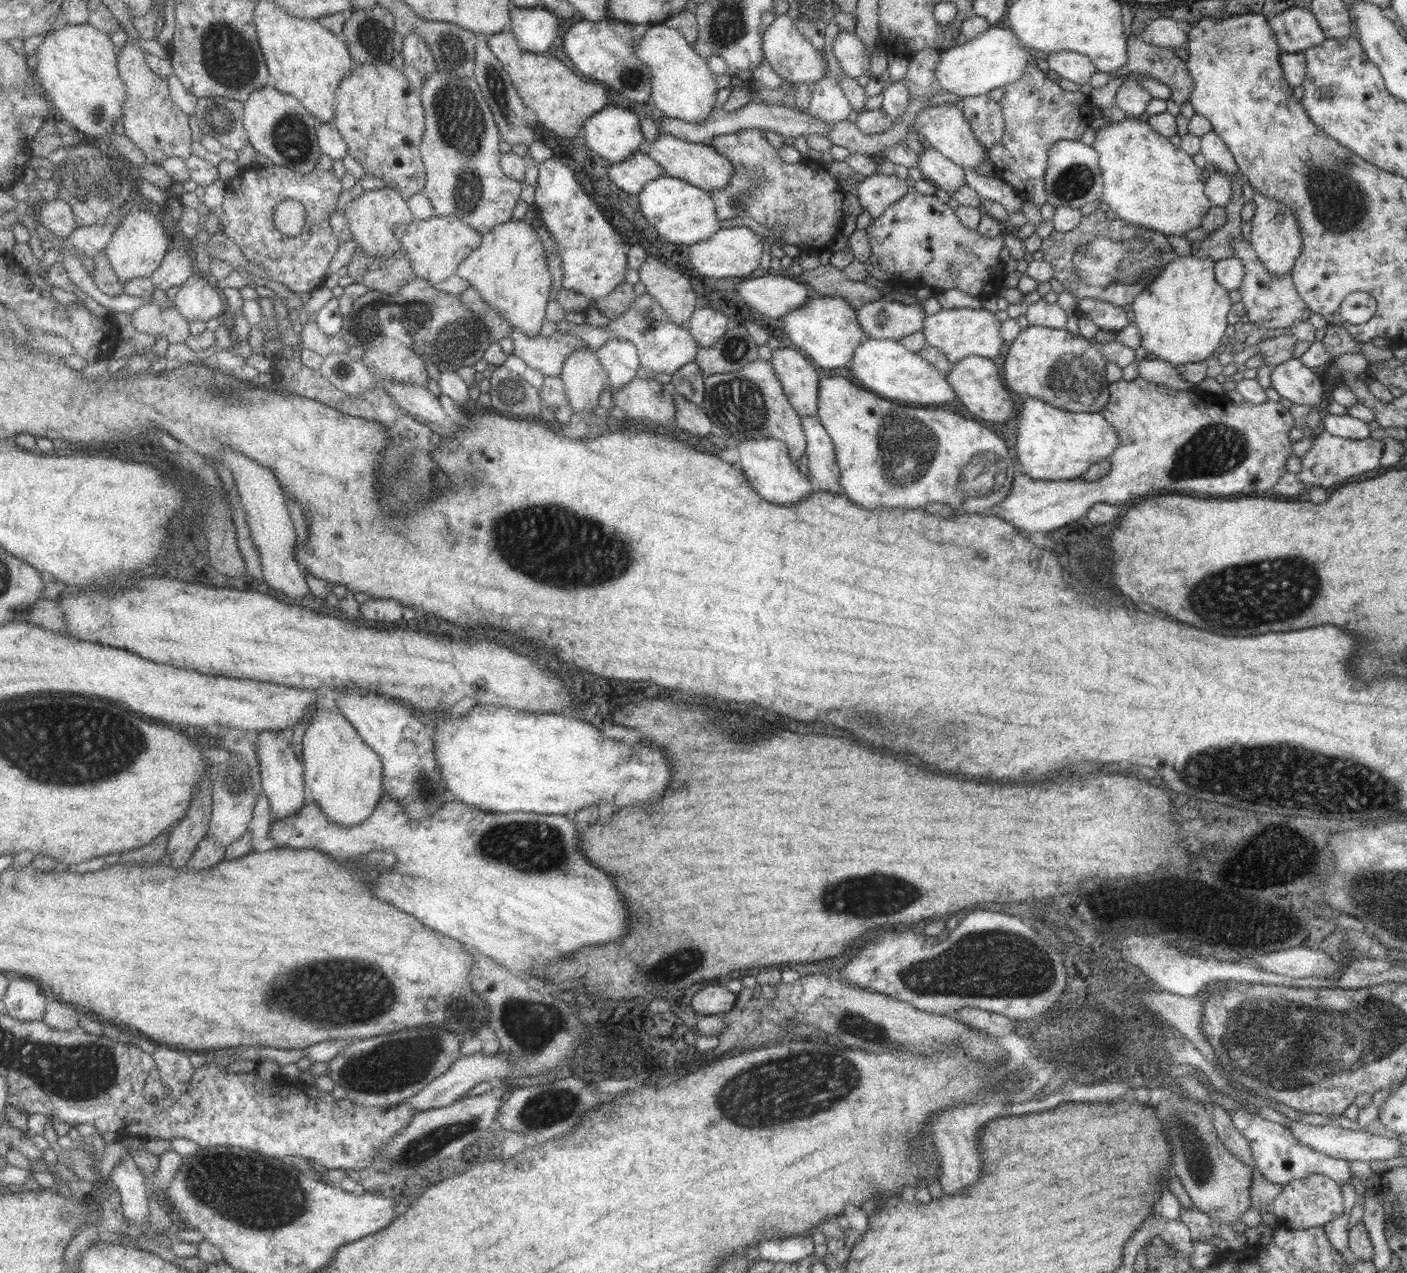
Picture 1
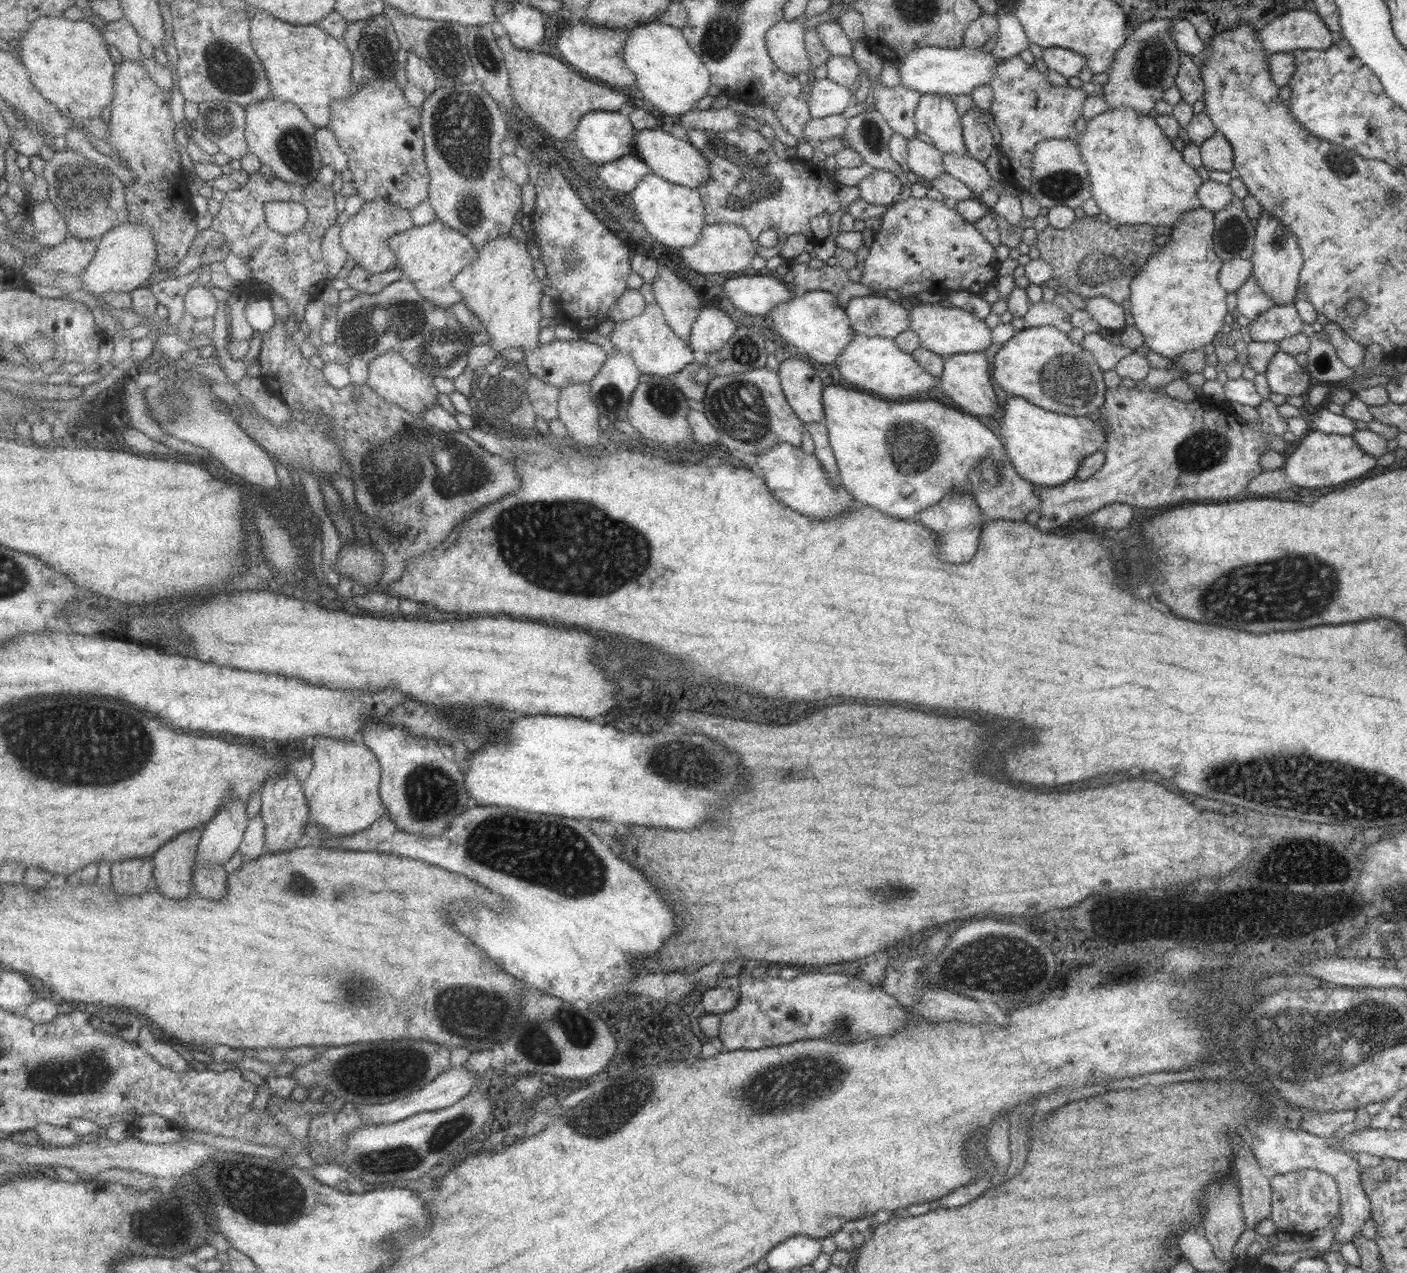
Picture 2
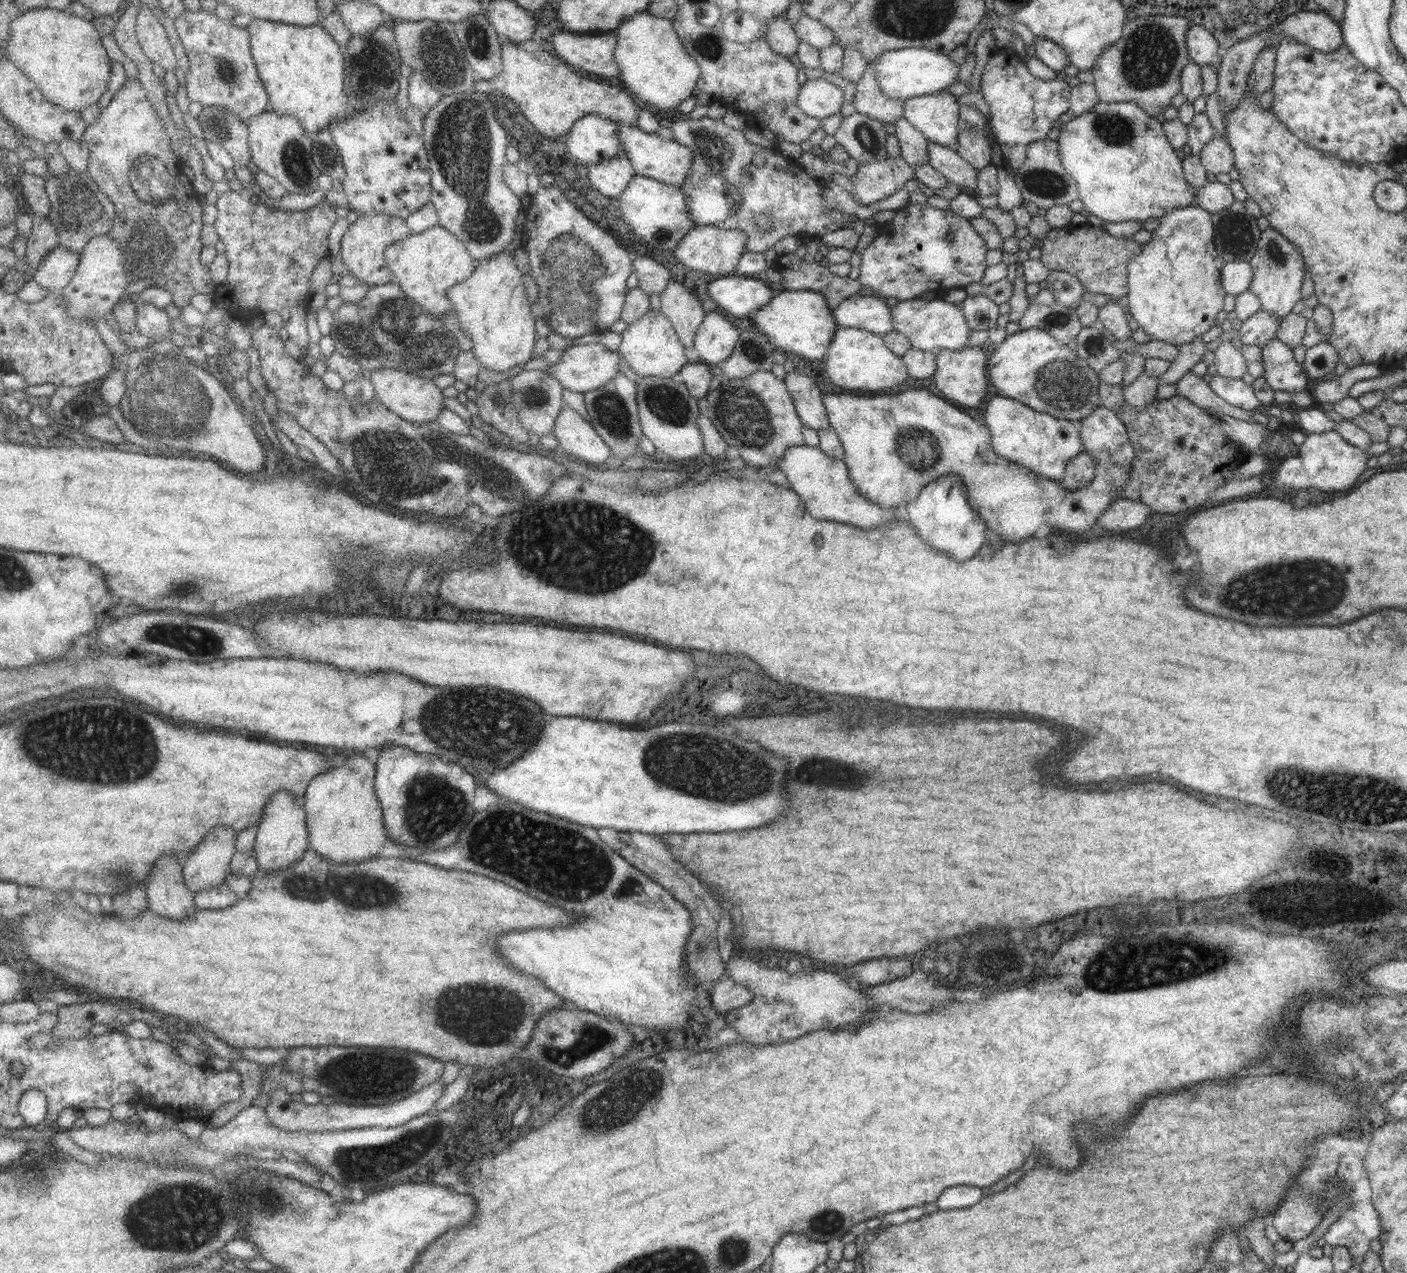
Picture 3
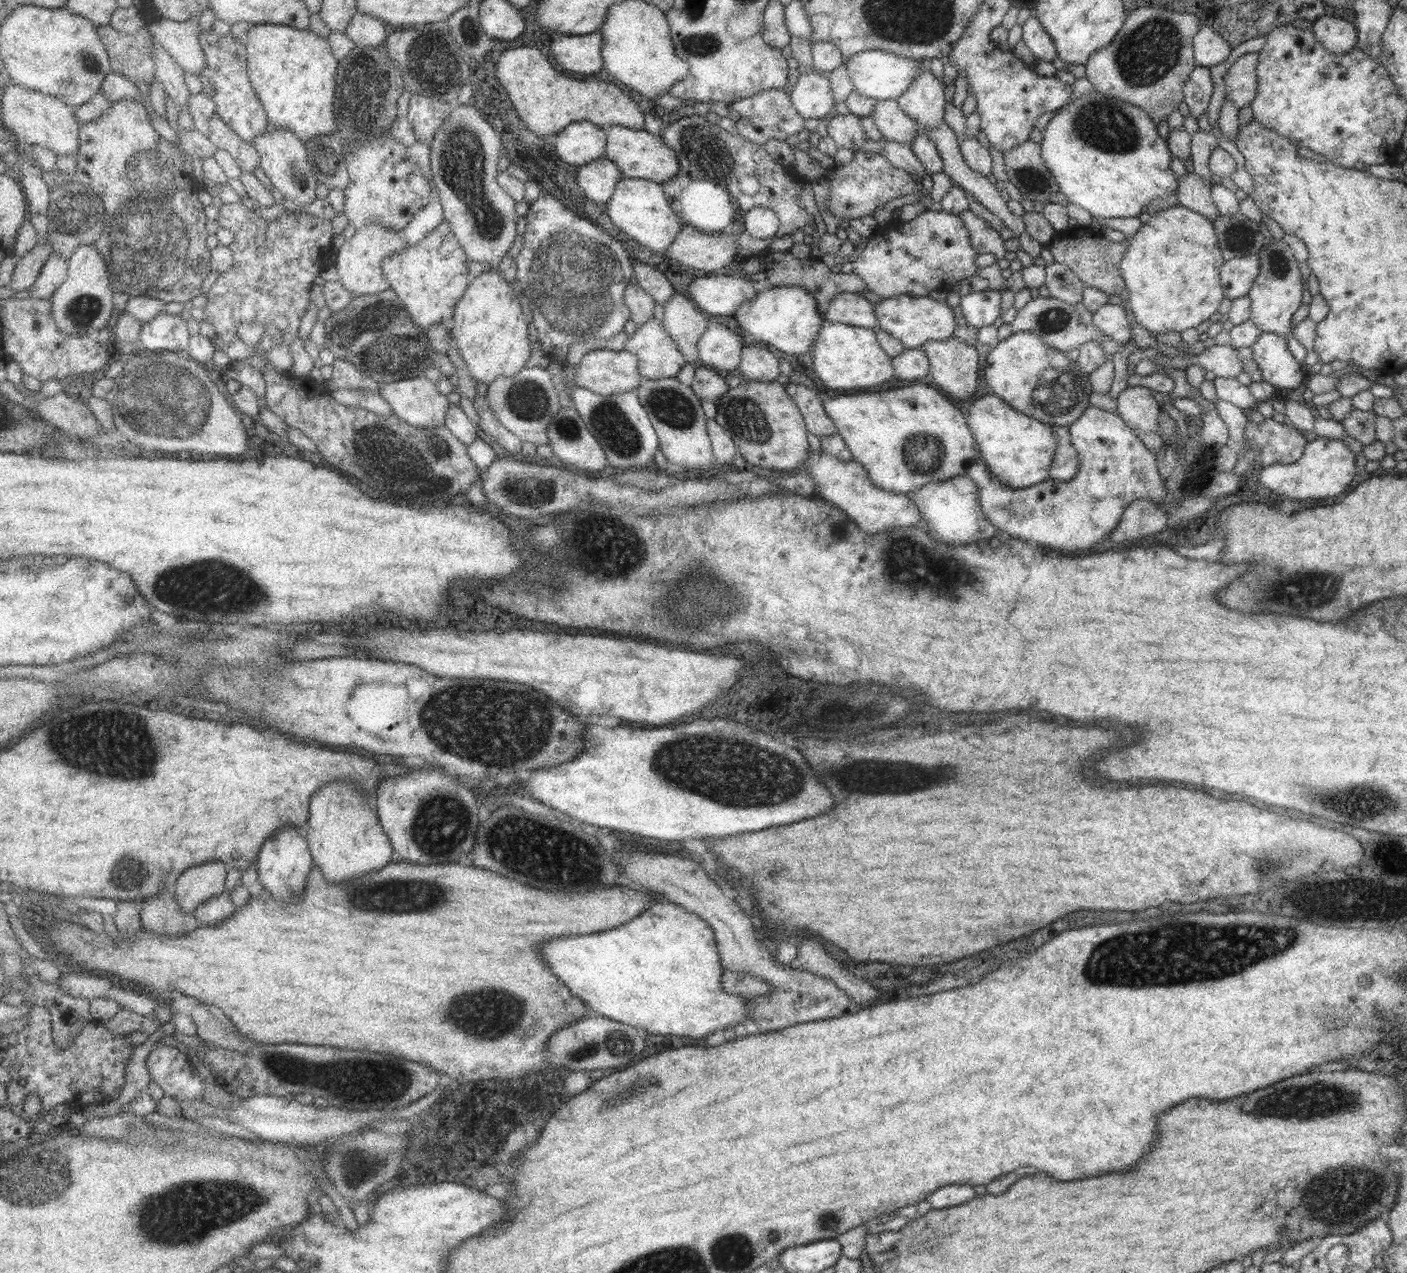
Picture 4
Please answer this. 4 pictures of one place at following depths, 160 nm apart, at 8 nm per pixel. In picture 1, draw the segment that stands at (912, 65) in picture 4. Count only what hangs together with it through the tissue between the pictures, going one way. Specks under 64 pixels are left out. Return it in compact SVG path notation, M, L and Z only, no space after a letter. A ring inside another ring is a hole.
M1004 25L990 27L972 40L960 42L957 46L939 52L939 62L935 67L935 80L941 88L954 95L972 97L984 95L993 88L1005 85L1023 77L1025 65L1031 62L1031 54L1015 42L1015 36Z

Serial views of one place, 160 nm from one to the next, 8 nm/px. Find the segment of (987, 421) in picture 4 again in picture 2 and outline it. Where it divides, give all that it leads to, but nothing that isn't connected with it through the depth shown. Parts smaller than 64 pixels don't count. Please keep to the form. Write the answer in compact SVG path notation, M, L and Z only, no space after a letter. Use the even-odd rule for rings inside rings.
M1009 396L1003 406L1003 417L998 421L999 438L1005 449L1008 459L1011 461L1015 473L1033 485L1043 487L1059 486L1073 479L1081 461L1090 454L1103 448L1106 441L1102 426L1096 421L1096 415L1087 417L1073 417L1066 414L1043 410L1021 397Z

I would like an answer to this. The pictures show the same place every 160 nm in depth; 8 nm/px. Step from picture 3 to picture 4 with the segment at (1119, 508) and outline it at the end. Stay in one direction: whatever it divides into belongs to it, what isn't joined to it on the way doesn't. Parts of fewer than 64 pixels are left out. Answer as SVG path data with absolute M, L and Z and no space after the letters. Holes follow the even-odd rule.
M1137 499L1123 509L1119 522L1109 532L1108 537L1114 543L1122 543L1163 534L1163 530L1167 530L1166 520L1167 514L1157 505L1145 499Z

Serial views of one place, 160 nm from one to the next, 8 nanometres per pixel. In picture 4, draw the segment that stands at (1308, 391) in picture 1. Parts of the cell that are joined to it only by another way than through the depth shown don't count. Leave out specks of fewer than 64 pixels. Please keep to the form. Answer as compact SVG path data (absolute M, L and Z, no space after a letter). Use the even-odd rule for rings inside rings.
M1262 332L1250 346L1253 360L1261 371L1261 378L1277 390L1290 392L1305 383L1309 373L1301 369L1301 363L1287 349L1286 338L1270 332Z

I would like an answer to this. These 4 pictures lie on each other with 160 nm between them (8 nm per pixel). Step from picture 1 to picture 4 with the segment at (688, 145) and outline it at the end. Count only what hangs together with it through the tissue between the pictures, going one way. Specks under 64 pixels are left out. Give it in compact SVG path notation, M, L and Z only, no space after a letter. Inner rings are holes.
M613 125L607 129L605 156L620 167L623 177L642 178L656 183L665 182L677 174L678 158L663 142L660 136L653 136L646 130L631 130L625 126Z

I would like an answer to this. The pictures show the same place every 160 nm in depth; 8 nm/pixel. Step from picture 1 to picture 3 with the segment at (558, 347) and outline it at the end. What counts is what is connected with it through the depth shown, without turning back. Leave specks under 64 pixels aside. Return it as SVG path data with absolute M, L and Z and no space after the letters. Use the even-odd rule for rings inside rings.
M588 343L585 345L570 345L562 350L556 363L549 363L548 373L557 379L557 382L571 392L584 393L612 380L618 371L617 351L605 349L601 343Z

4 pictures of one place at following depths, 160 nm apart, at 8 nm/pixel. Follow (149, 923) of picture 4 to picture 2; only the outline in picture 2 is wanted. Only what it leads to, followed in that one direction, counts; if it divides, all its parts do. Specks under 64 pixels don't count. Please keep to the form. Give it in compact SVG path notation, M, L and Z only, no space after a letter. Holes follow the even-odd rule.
M204 827L181 833L153 855L157 887L176 901L183 901L195 888L194 871Z

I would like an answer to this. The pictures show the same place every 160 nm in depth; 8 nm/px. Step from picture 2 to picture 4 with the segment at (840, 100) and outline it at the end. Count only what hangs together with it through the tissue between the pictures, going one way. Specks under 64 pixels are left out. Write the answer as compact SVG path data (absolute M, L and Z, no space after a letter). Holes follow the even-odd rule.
M807 71L799 74L797 82L791 87L789 98L793 108L804 118L823 118L834 107L830 83L826 76Z

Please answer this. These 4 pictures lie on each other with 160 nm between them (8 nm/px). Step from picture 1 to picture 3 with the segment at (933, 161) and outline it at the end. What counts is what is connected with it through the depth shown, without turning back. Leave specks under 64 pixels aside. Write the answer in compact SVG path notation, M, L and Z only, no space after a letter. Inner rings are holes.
M903 117L893 124L895 133L893 136L897 139L900 157L913 169L918 164L927 164L927 140L921 132L909 124Z

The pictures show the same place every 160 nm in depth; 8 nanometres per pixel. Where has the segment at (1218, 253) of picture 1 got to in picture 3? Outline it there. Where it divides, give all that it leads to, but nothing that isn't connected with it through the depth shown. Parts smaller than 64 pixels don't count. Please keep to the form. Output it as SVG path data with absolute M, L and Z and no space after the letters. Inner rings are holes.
M1234 201L1223 210L1210 215L1213 223L1215 250L1224 262L1248 261L1260 239L1256 218L1246 211L1244 203Z

